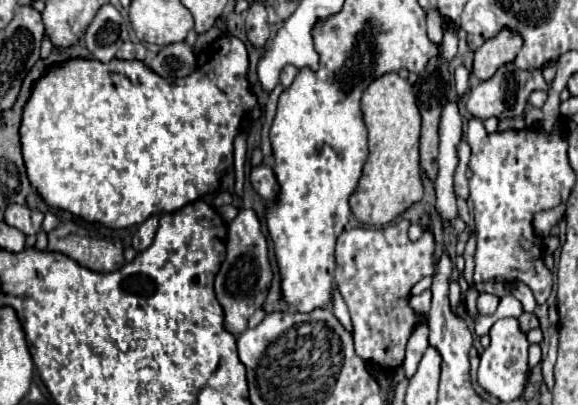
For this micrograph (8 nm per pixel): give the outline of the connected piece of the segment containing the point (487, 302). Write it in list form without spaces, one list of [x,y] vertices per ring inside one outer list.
[[[479,294],[477,298],[477,310],[479,314],[485,314],[485,316],[491,316],[499,306],[499,298],[493,296],[493,294]]]

